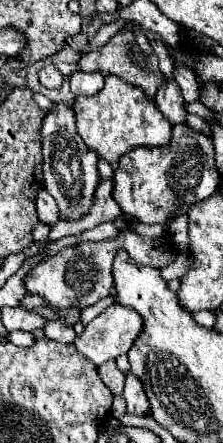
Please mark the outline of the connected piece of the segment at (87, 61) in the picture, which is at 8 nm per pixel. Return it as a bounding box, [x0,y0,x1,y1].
[79,27,163,99]

